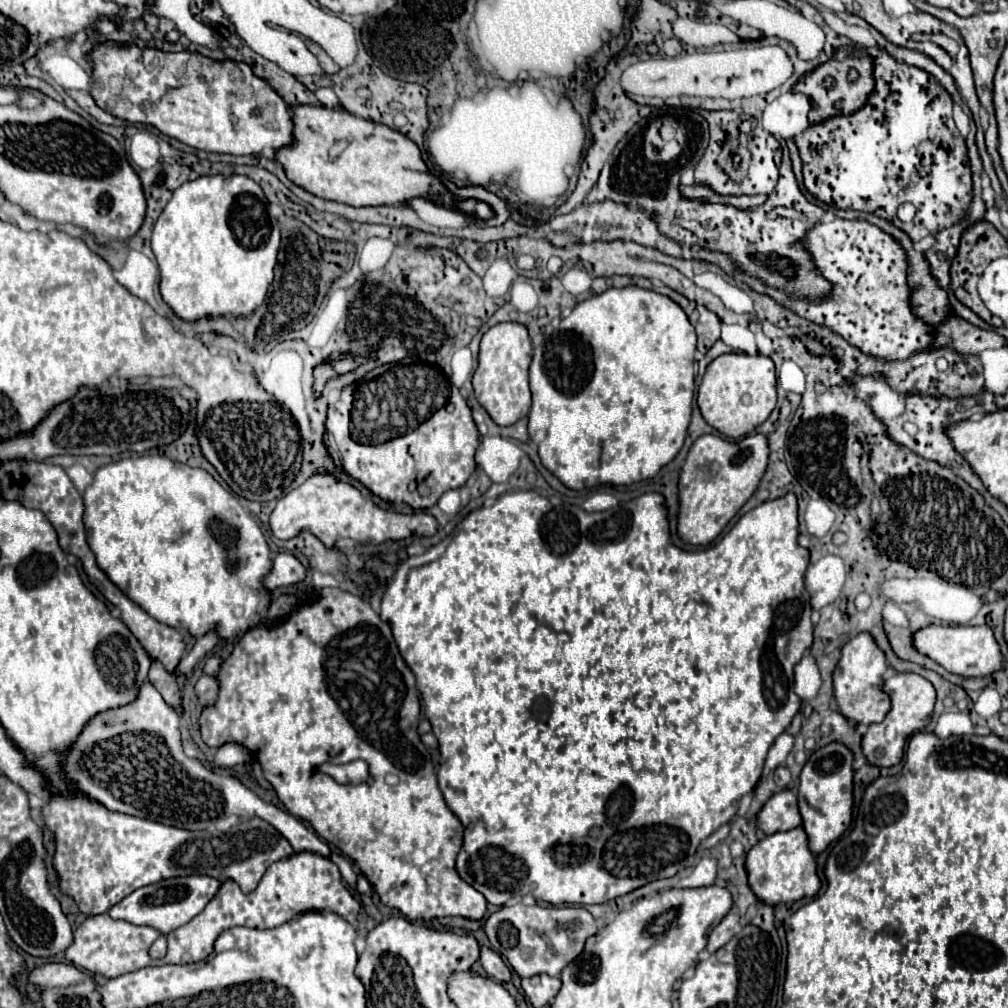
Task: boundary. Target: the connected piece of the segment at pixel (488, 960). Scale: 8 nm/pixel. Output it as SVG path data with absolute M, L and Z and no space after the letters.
M480 946L480 962L482 968L488 972L488 976L492 976L496 982L508 982L510 980L510 970L504 964L504 960L500 958L498 952L494 952L488 946Z

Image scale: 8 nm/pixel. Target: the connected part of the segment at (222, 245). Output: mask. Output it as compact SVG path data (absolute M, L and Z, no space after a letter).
M200 176L196 180L184 182L180 188L174 190L170 202L158 216L154 230L152 230L152 252L156 256L158 268L160 268L160 292L166 304L182 318L182 320L198 320L202 316L250 316L266 298L266 290L272 284L274 278L274 266L276 266L276 254L280 248L280 228L276 218L268 214L268 200L262 192L262 188L250 180L248 176Z

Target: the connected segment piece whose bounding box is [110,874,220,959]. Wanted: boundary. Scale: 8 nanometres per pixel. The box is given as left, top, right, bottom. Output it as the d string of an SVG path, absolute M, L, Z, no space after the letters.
M200 874L160 880L160 882L142 886L138 890L134 890L132 894L128 894L124 900L120 900L116 906L110 908L110 916L114 920L124 920L130 924L144 924L144 926L152 926L152 928L160 930L162 936L152 944L149 954L153 959L161 959L167 952L166 934L184 926L196 914L200 914L204 910L204 906L214 898L218 888L220 888L220 882L216 878L200 876Z

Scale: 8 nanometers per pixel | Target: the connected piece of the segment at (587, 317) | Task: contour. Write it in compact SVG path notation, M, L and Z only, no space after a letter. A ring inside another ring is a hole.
M624 286L624 288L608 288L604 294L592 296L572 310L568 318L564 318L552 336L534 350L534 358L530 364L530 388L532 388L532 410L530 410L530 422L528 422L528 432L534 444L538 446L538 454L542 464L562 480L572 490L584 490L592 488L598 484L632 484L640 482L646 478L652 478L658 474L662 466L666 466L678 450L684 444L686 438L686 428L690 424L690 410L695 391L695 368L694 355L696 352L696 332L692 324L688 322L684 310L672 302L668 296L662 296L654 290L644 290L638 286ZM630 438L636 438L632 442Z

